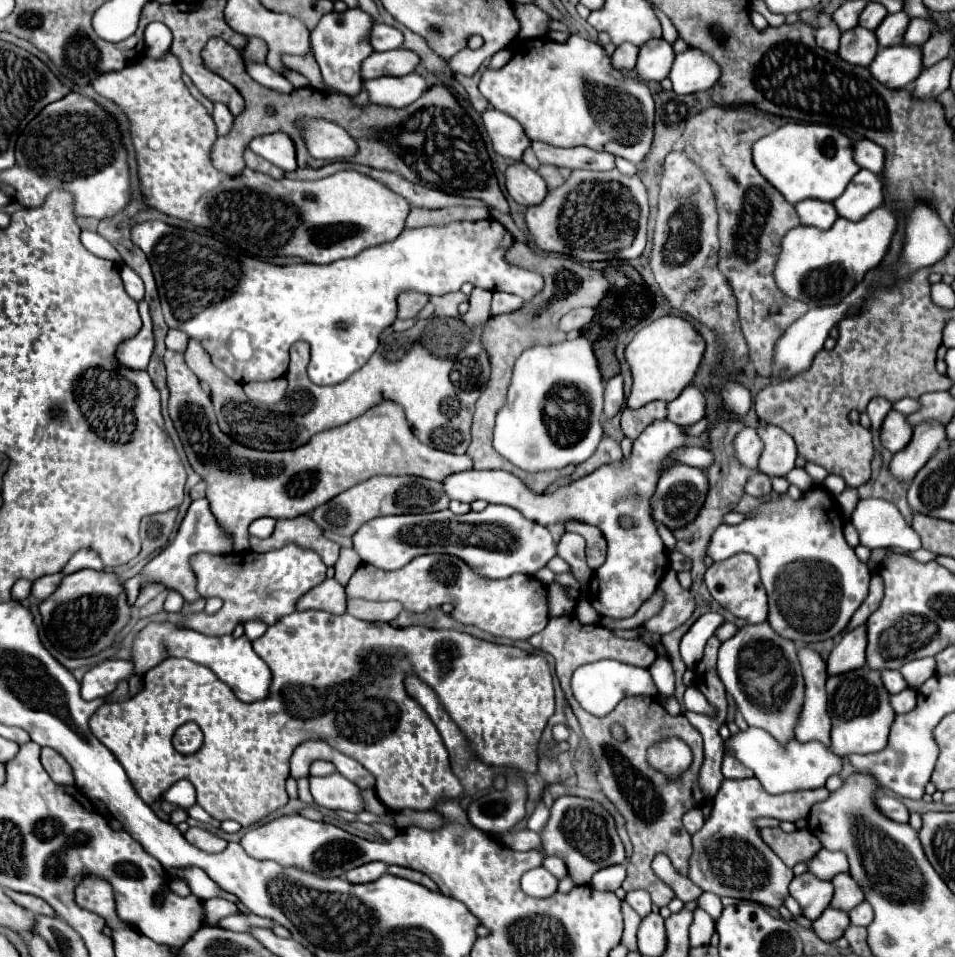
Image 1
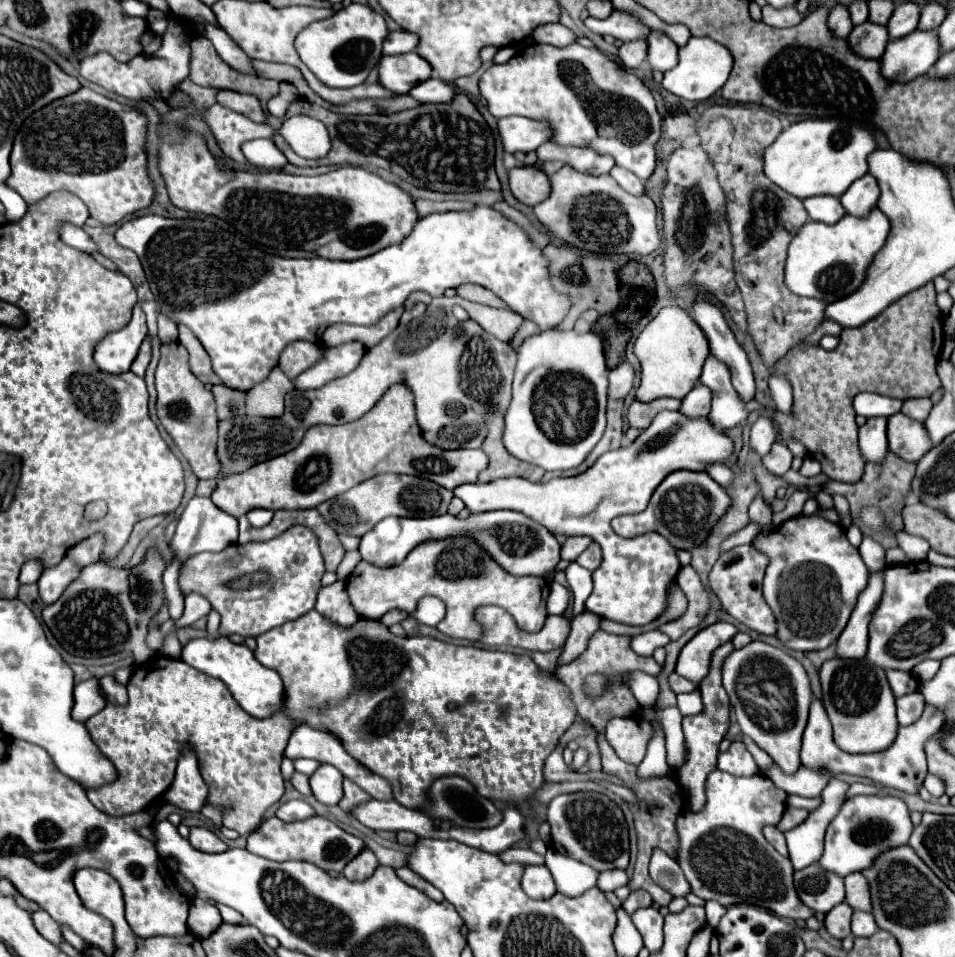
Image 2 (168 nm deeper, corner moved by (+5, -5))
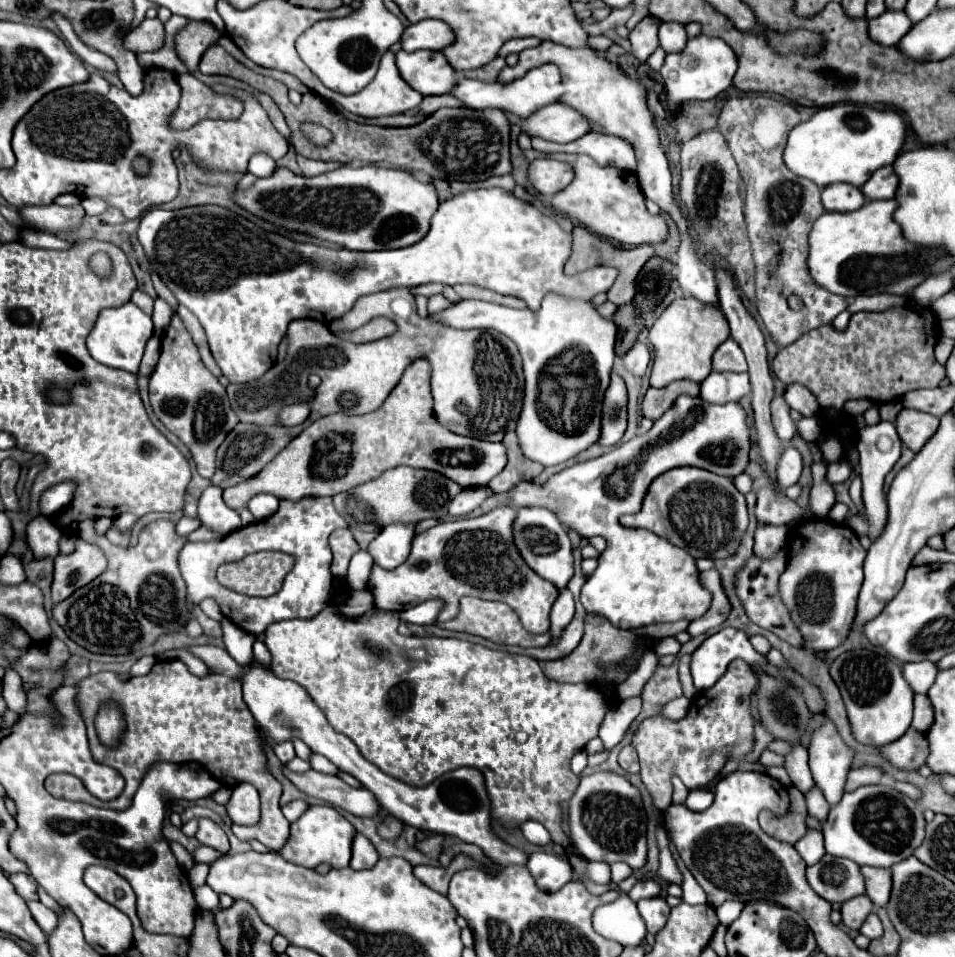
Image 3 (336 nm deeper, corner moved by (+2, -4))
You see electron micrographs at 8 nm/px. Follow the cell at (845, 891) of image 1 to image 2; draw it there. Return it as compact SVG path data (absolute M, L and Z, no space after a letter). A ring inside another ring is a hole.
M852 872L844 878L844 882L846 882L846 902L852 904L854 910L872 912L870 888L868 888L866 876L862 872Z

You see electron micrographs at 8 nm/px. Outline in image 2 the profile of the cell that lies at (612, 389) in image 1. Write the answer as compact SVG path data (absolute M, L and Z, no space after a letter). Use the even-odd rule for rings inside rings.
M628 362L618 364L614 370L610 370L610 398L624 398L634 386L634 368Z

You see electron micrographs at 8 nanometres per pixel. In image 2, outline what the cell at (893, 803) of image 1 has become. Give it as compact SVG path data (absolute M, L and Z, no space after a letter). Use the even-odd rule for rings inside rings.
M852 796L842 804L840 812L826 830L826 844L820 866L832 872L840 872L840 876L866 870L882 852L908 844L910 834L912 820L904 800L894 796Z

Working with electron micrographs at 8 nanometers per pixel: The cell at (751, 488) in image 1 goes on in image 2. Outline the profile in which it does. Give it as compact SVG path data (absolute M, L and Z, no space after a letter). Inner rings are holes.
M760 496L750 506L750 522L756 522L760 526L770 526L772 524L772 510Z

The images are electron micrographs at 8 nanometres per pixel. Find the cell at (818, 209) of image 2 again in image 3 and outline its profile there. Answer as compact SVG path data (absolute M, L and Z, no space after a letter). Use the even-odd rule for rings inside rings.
M835 183L821 191L821 203L825 211L849 213L859 209L865 203L865 197L861 195L859 187L853 187L847 183Z

